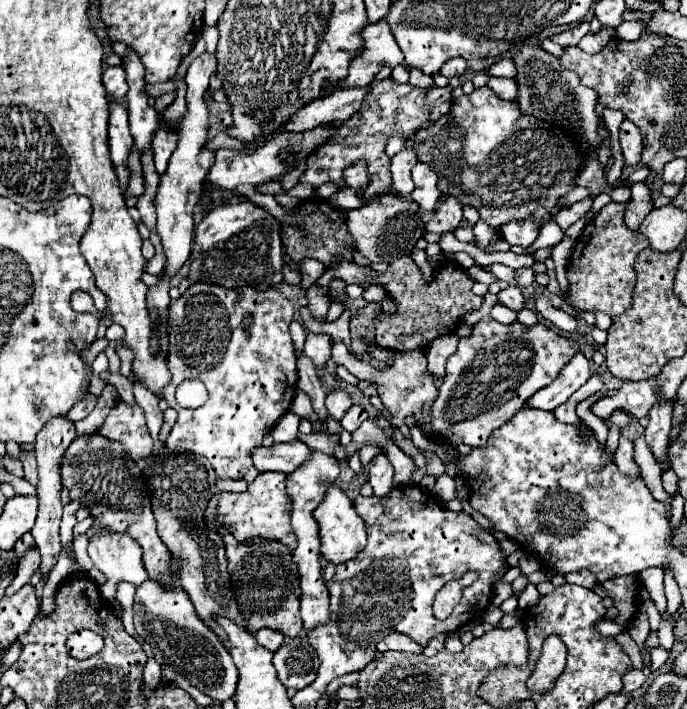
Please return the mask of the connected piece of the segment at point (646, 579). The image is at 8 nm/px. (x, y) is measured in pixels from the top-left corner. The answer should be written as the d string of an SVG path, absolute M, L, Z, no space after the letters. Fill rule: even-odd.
M654 567L654 569L646 569L640 573L640 581L642 585L648 589L652 601L656 603L658 611L660 613L666 613L666 595L664 595L664 571L660 567Z

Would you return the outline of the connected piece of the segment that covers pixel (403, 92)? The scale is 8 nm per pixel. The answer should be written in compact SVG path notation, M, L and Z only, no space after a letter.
M392 77L374 81L370 93L366 95L366 103L362 103L362 111L354 115L354 119L348 119L342 123L334 135L318 149L310 159L306 159L306 173L302 175L300 183L310 183L314 189L318 189L324 183L338 183L340 187L346 187L342 183L342 171L354 163L356 159L366 159L372 181L364 189L364 201L370 201L382 193L388 191L392 185L390 179L390 159L384 151L388 137L398 135L404 139L412 139L412 135L418 129L430 127L434 121L438 121L442 115L450 111L452 105L452 87L430 87L420 89L410 83L400 85Z

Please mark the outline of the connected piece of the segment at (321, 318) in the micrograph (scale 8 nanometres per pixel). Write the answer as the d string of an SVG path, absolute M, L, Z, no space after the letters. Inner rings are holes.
M312 285L308 291L306 291L306 297L308 297L308 307L312 311L312 315L316 317L319 322L326 322L326 315L331 303L331 296L322 293L316 285Z

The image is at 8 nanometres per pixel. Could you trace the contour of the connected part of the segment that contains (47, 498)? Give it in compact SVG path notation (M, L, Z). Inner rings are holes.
M64 415L60 419L50 419L50 423L46 423L46 427L42 427L42 431L36 437L34 443L34 453L38 459L38 485L36 485L36 495L40 499L40 511L38 511L38 519L36 525L32 529L36 547L42 555L42 563L40 563L40 573L42 579L48 579L48 573L52 571L52 567L56 565L56 559L62 551L60 547L60 517L62 517L62 499L60 499L60 491L62 491L62 477L60 477L60 465L62 465L62 457L64 451L68 449L70 441L74 439L74 423L68 421Z

